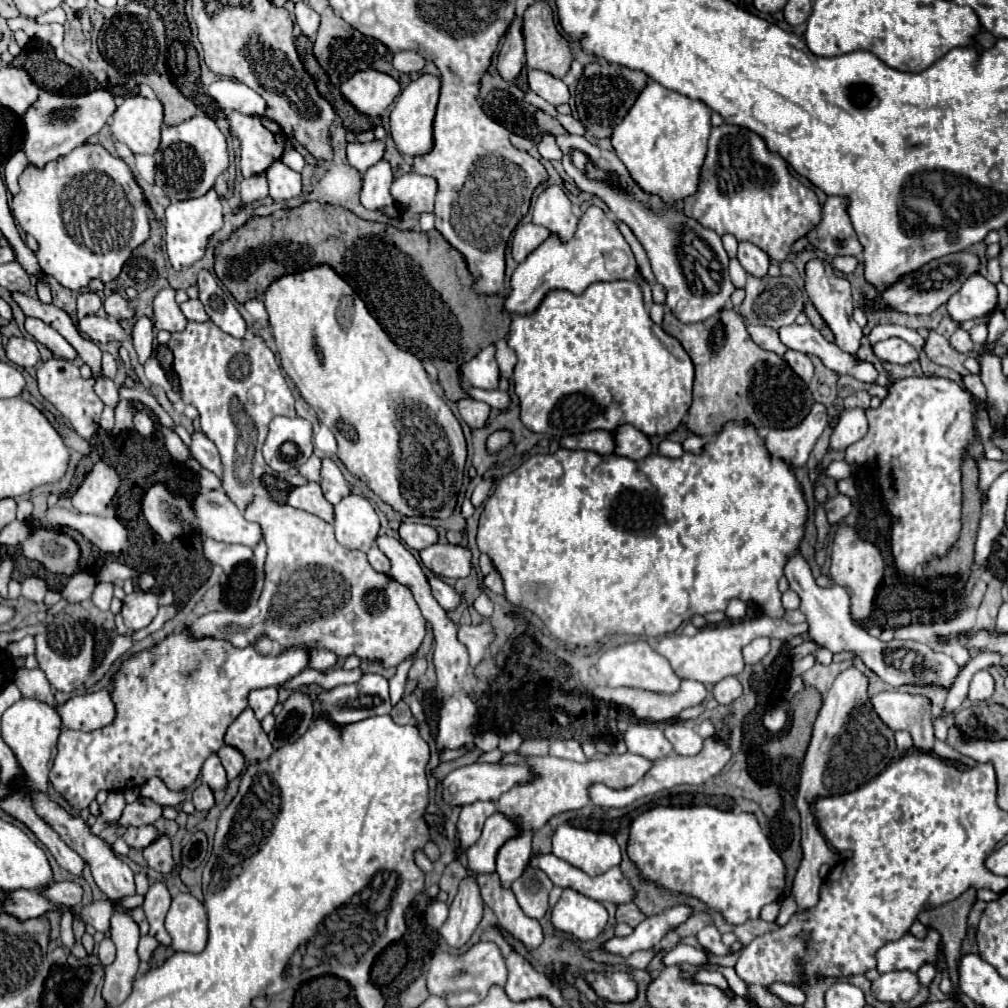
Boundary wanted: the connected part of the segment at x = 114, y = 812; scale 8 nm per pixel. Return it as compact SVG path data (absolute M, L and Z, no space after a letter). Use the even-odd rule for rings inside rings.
M111 791L105 805L101 805L101 817L97 819L97 823L91 827L91 833L93 835L99 835L107 825L113 825L119 817L121 817L121 811L125 807L125 797L121 791Z

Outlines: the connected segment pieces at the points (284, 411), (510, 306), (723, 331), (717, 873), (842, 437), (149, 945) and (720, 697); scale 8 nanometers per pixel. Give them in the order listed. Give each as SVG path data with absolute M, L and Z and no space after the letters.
M187 321L185 331L173 333L167 345L175 357L173 369L181 381L181 401L197 407L201 431L221 453L223 489L245 511L245 503L253 499L265 471L261 447L269 421L277 415L295 417L295 399L275 361L275 353L261 337L255 335L255 341L235 339L213 321Z
M589 207L577 225L575 237L567 243L561 243L551 235L541 243L511 275L511 289L505 297L505 311L511 315L529 315L533 313L545 295L553 289L565 289L575 295L581 295L591 283L597 281L615 281L615 279L635 279L639 275L635 257L617 229L617 223L607 219L599 207Z
M665 307L663 331L677 337L695 365L693 403L687 413L687 429L693 435L717 435L727 421L747 421L757 431L791 429L809 415L813 399L807 385L791 371L783 357L753 343L743 319L733 309L725 307L725 311L719 311L705 323L685 325Z
M709 805L703 807L653 807L641 813L629 825L627 855L639 869L645 881L665 887L671 895L691 895L707 907L721 911L731 925L741 925L759 917L763 905L779 901L785 887L785 865L771 849L771 843L749 811L721 811Z
M843 409L829 437L829 451L841 451L859 441L867 431L863 409Z
M143 935L141 937L141 943L139 943L139 959L141 961L149 961L151 959L151 955L153 955L153 951L157 949L157 939L155 937L151 937L151 935Z
M725 677L713 687L713 697L719 705L731 705L741 695L741 683L735 677Z

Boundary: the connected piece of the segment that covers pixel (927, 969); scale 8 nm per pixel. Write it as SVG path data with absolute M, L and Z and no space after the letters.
M925 963L925 965L917 971L917 977L919 977L921 985L929 985L929 983L933 981L935 973L937 973L937 967L935 967L933 963Z

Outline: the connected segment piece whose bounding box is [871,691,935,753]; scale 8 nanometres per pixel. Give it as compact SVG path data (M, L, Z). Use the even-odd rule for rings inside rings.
M883 691L871 697L873 709L879 715L879 719L891 729L891 731L909 731L913 737L913 745L919 751L931 751L933 749L933 723L931 723L931 703L927 697L921 695L909 695L909 693L899 693L899 691Z

